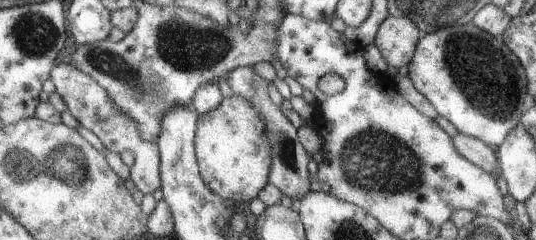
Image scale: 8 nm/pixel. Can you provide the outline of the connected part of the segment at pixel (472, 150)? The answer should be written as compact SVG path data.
M459 132L452 139L455 148L467 160L488 173L498 174L499 164L495 148L485 144L485 141Z

